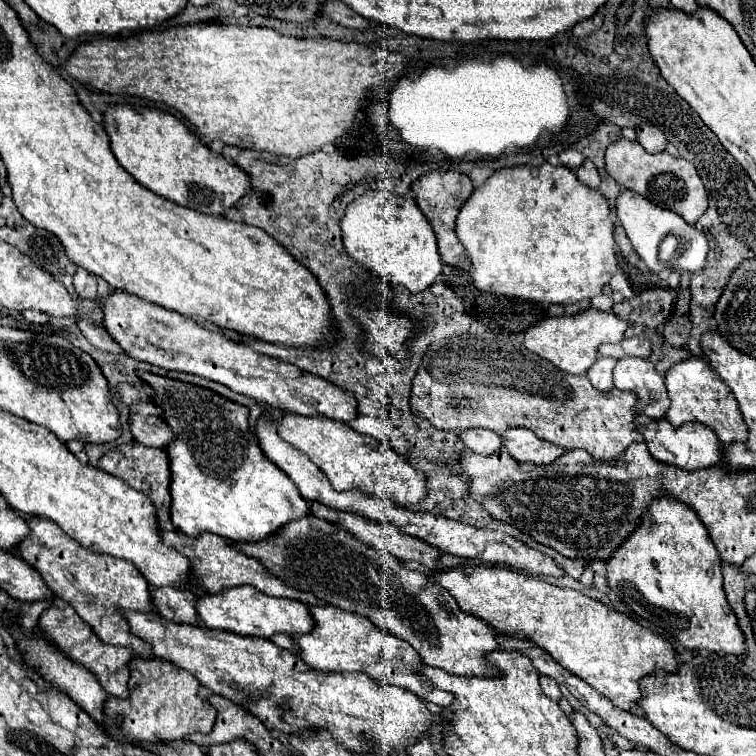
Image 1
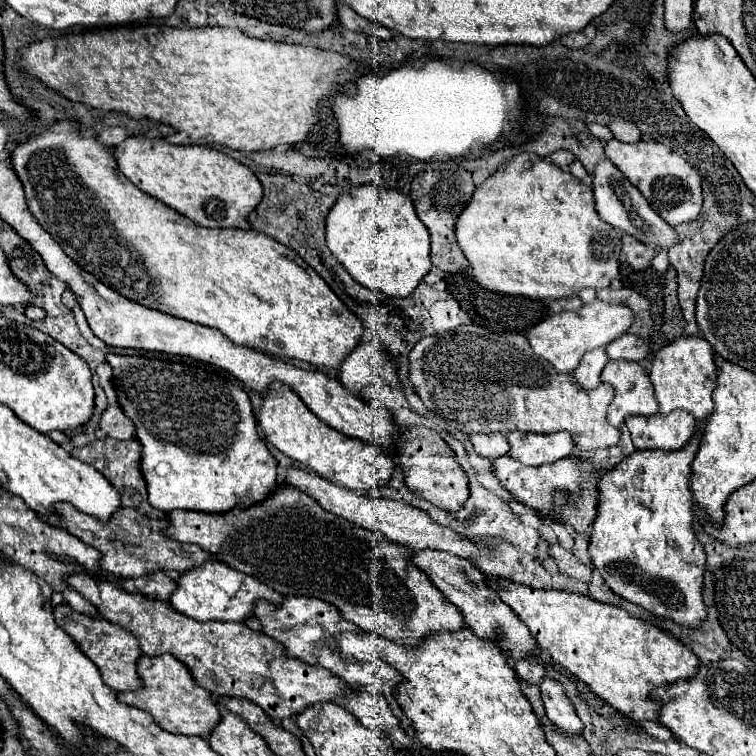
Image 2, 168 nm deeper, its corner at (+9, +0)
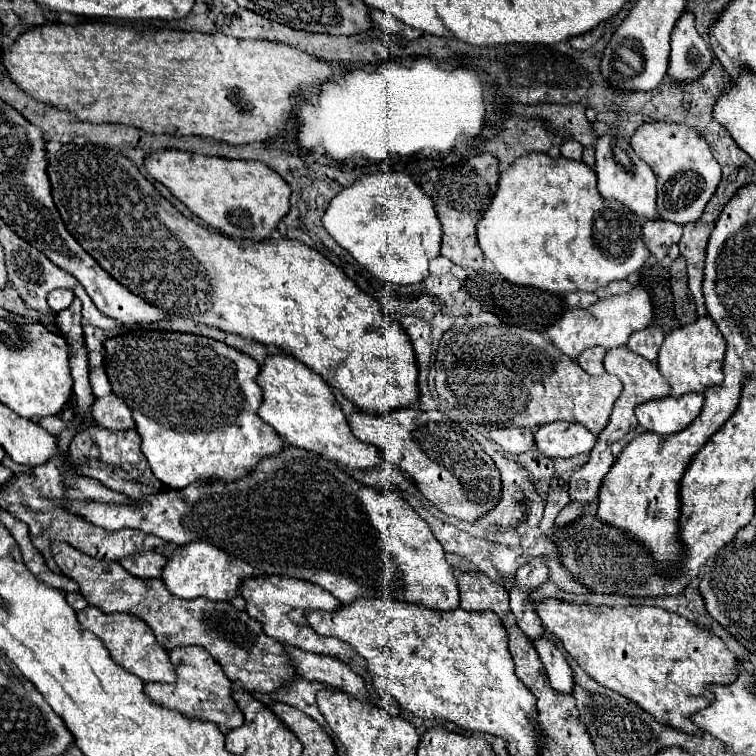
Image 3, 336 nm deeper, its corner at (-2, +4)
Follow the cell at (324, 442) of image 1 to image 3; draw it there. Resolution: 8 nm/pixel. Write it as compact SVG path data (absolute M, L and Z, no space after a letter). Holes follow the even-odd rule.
M268 355L258 375L258 385L262 385L264 393L264 401L258 409L260 419L272 425L272 429L292 447L320 453L324 459L336 461L338 465L348 469L372 471L384 463L384 455L380 453L380 449L376 449L376 445L362 443L352 435L350 425L324 379L292 355Z

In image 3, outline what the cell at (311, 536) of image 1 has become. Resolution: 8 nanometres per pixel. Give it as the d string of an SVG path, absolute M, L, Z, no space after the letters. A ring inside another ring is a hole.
M284 447L280 455L272 457L272 459L264 459L244 481L236 481L236 485L204 485L206 489L196 489L196 485L188 487L188 489L180 489L180 493L172 493L172 491L162 491L158 495L150 495L144 501L138 501L136 507L132 505L98 505L98 503L80 503L74 501L70 503L70 509L78 511L80 515L84 515L90 523L104 527L104 529L122 529L122 527L132 527L132 529L144 529L144 533L156 535L164 541L170 541L174 545L188 545L188 541L204 541L210 543L246 563L250 563L252 567L260 569L262 573L268 575L280 575L280 577L294 577L294 579L304 579L304 581L312 581L316 585L320 585L322 589L330 591L336 599L340 599L344 605L352 605L354 599L394 599L400 603L412 603L412 605L426 605L428 609L434 611L454 611L460 607L460 595L458 595L458 579L454 575L452 565L446 561L444 549L440 545L440 541L432 535L428 523L424 523L412 509L410 505L398 497L396 493L390 491L374 491L368 489L360 483L356 483L354 479L350 479L344 469L340 469L336 463L326 461L324 457L304 451L304 449L296 449L296 447Z

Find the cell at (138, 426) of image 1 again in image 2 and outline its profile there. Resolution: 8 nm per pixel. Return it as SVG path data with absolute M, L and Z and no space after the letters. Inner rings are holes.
M117 405L107 407L103 411L103 415L99 419L99 429L105 435L113 437L113 439L121 439L121 441L135 439L135 427L133 427L133 423L125 417L125 413Z

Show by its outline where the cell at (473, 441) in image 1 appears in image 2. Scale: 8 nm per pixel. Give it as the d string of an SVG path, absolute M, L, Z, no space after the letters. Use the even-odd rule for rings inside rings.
M479 433L479 435L471 435L469 439L481 457L499 459L509 453L509 441L507 435L503 433L487 433L487 435Z

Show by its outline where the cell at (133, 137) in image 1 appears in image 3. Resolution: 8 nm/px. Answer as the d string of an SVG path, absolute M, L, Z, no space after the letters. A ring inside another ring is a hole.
M162 149L150 153L142 165L150 177L162 183L196 217L230 237L264 241L288 213L288 185L276 171L260 161L236 161L178 149Z

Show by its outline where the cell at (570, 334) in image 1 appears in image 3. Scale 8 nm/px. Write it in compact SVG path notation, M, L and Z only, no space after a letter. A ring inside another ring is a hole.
M636 287L630 293L624 295L616 295L610 299L600 299L598 303L582 309L582 307L574 307L568 309L550 329L548 335L552 339L552 343L570 359L578 359L578 355L590 347L602 345L606 349L614 349L614 347L622 347L628 343L630 333L640 331L644 327L648 327L648 323L652 321L652 301L650 295Z

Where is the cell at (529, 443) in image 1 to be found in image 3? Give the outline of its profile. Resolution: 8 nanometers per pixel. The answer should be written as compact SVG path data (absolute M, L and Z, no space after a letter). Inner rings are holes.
M546 423L534 433L534 441L538 451L544 457L558 459L558 457L574 457L580 453L588 453L594 443L596 435L592 435L584 425L580 423Z

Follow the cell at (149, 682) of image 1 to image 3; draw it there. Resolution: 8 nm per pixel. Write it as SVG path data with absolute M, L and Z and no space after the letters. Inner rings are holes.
M178 647L178 649L172 649L168 655L170 655L170 663L174 665L174 671L176 671L176 681L174 681L174 685L146 683L144 693L152 701L156 701L168 709L176 709L184 717L210 721L210 723L218 725L220 729L234 729L234 727L242 725L244 715L240 711L236 711L236 703L232 699L232 683L224 677L224 671L206 653L206 649Z

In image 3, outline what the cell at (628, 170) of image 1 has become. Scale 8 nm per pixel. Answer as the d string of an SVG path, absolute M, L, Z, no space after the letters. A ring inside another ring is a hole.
M664 121L644 123L630 139L634 153L650 165L658 177L658 213L666 221L686 225L698 221L706 203L720 183L720 165L712 157L708 143L694 129L666 125Z

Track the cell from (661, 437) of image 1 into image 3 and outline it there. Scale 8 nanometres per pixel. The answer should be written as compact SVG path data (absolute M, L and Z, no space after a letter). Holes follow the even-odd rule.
M688 393L684 397L664 397L636 407L638 423L658 435L674 435L686 429L702 411L702 393Z

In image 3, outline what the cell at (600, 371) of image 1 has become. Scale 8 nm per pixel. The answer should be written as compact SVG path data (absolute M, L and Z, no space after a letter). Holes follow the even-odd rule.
M586 349L576 361L578 365L588 373L588 375L594 375L594 377L600 377L606 373L604 369L604 355L606 355L606 349Z

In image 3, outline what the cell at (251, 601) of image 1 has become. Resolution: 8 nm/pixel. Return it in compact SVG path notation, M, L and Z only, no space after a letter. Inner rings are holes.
M188 543L188 547L178 547L174 555L168 559L162 581L170 589L170 593L182 597L182 599L210 599L210 601L226 601L230 603L234 597L240 595L242 581L248 577L262 577L258 569L252 569L252 565L220 551L214 545L208 543Z

